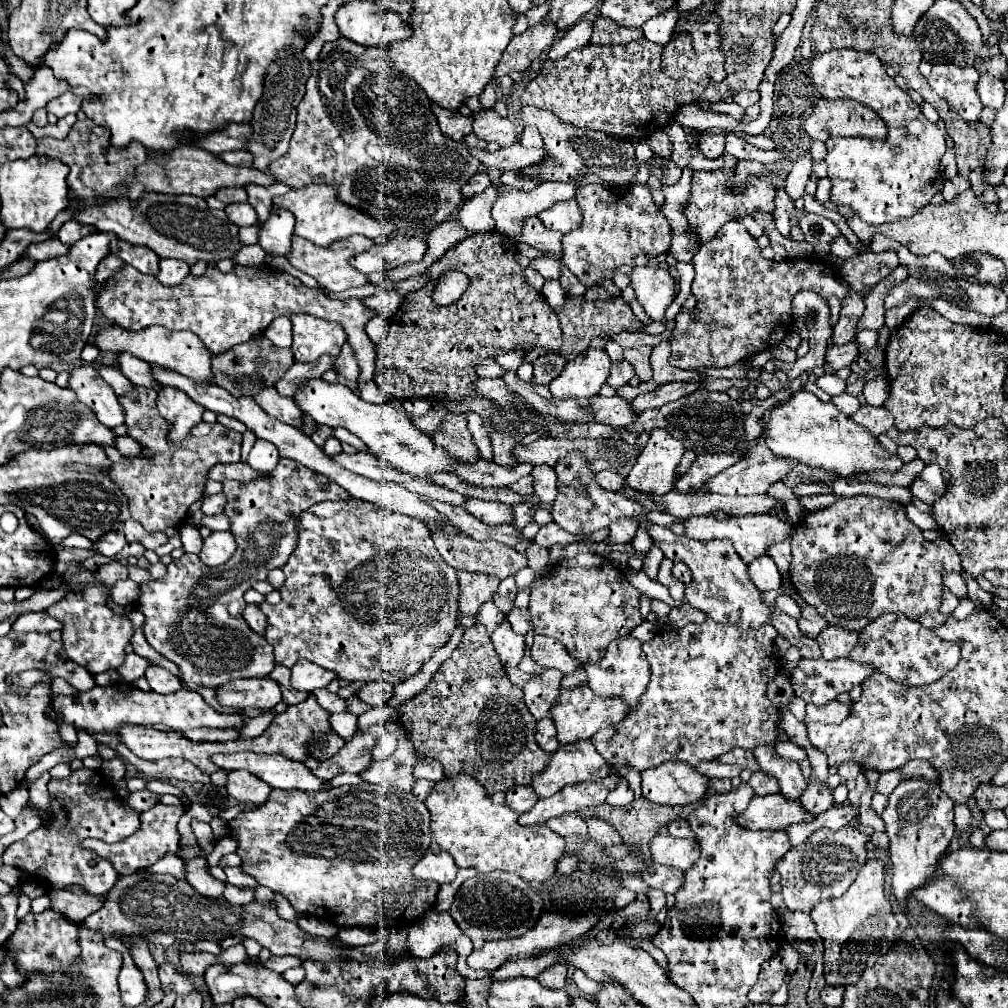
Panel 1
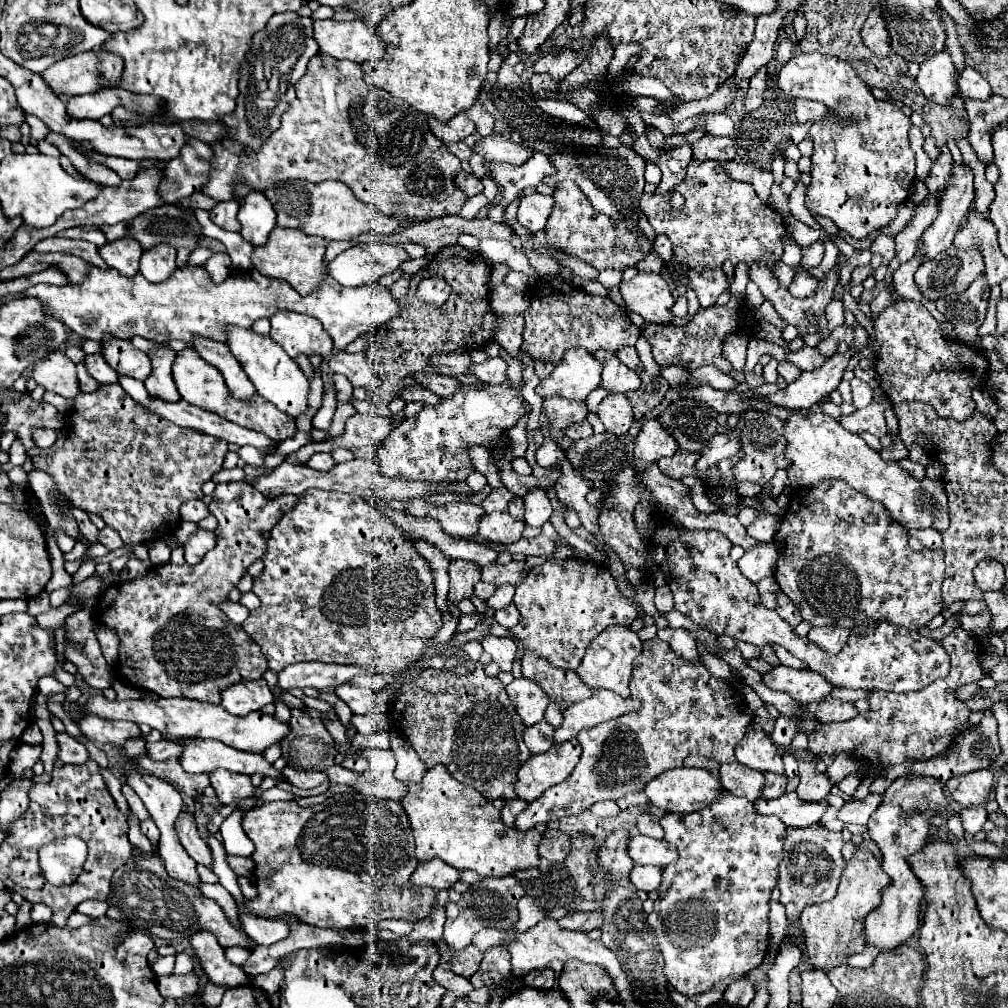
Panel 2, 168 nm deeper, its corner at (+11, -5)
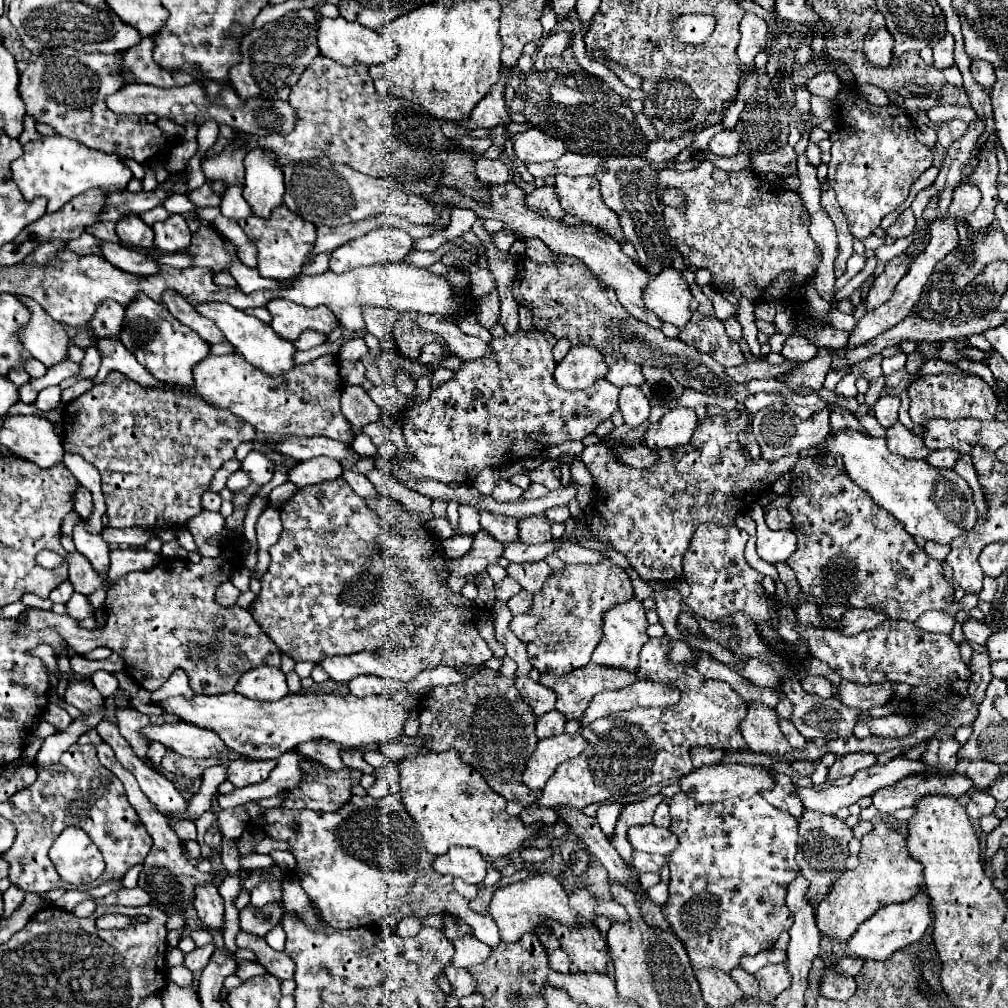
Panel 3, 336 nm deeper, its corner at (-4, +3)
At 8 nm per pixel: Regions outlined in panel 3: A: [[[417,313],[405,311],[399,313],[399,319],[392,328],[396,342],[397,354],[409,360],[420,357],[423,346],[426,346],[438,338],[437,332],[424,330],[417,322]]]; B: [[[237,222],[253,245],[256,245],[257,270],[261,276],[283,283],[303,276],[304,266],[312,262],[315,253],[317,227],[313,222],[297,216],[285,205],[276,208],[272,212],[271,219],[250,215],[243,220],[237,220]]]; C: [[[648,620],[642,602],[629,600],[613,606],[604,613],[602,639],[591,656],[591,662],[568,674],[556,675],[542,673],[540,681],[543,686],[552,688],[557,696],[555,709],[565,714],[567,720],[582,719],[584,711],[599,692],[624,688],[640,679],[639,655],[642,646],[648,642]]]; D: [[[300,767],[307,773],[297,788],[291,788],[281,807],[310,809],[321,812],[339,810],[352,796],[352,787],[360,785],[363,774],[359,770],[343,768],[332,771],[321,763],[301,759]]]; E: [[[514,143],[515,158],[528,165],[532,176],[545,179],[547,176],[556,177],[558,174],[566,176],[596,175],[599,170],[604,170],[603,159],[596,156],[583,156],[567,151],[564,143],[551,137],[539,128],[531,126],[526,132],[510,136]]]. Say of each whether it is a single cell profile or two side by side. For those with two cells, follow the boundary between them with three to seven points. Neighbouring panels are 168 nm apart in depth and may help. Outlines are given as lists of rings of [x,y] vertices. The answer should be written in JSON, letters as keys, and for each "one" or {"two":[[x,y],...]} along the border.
{"A":"one","B":"one","C":{"two":[[591,662],[607,665],[610,668],[622,668],[629,672],[638,673]]},"D":"one","E":{"two":[[566,150],[555,159],[532,162],[529,166]]}}

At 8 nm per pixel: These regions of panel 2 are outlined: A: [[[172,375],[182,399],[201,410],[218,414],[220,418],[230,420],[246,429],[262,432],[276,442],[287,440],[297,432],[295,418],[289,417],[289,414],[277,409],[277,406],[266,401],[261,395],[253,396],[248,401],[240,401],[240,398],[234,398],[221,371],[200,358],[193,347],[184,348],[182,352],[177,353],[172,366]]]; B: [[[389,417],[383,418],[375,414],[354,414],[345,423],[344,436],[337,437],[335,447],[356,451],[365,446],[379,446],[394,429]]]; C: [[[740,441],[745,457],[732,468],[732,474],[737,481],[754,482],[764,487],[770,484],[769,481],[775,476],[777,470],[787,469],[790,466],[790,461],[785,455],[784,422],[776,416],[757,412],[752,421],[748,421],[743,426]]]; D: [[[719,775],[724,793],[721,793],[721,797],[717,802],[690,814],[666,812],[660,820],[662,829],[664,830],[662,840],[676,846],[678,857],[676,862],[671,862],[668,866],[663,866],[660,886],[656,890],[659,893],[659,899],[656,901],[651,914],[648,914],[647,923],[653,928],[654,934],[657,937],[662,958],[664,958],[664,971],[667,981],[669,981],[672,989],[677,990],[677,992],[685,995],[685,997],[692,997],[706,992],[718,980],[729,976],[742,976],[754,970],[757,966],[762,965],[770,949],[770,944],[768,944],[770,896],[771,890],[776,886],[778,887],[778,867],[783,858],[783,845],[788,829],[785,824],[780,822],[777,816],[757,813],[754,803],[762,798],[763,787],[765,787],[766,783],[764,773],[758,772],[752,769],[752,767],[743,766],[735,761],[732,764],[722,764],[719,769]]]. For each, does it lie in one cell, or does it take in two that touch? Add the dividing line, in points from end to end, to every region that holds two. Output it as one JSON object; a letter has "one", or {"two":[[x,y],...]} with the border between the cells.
{"A":"one","B":"one","C":"one","D":{"two":[[724,791],[728,790],[733,794],[739,794],[753,803]]}}

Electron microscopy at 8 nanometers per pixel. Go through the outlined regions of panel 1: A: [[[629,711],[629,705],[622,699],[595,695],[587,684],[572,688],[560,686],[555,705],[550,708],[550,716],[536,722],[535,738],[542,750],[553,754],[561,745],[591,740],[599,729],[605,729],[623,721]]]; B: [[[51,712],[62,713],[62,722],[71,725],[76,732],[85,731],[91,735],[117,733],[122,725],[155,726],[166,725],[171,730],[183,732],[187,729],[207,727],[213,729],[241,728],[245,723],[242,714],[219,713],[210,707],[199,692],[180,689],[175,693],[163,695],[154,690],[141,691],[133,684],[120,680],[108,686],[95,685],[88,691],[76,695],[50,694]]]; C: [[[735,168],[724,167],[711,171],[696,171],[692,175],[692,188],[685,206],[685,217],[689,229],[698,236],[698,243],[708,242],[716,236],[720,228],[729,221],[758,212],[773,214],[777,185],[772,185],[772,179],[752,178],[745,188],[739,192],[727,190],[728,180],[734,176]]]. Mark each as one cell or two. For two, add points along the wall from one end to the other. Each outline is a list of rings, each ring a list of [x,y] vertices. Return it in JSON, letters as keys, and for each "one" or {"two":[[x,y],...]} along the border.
{"A":{"two":[[550,715],[556,730],[557,740],[561,744]]},"B":"one","C":"one"}

